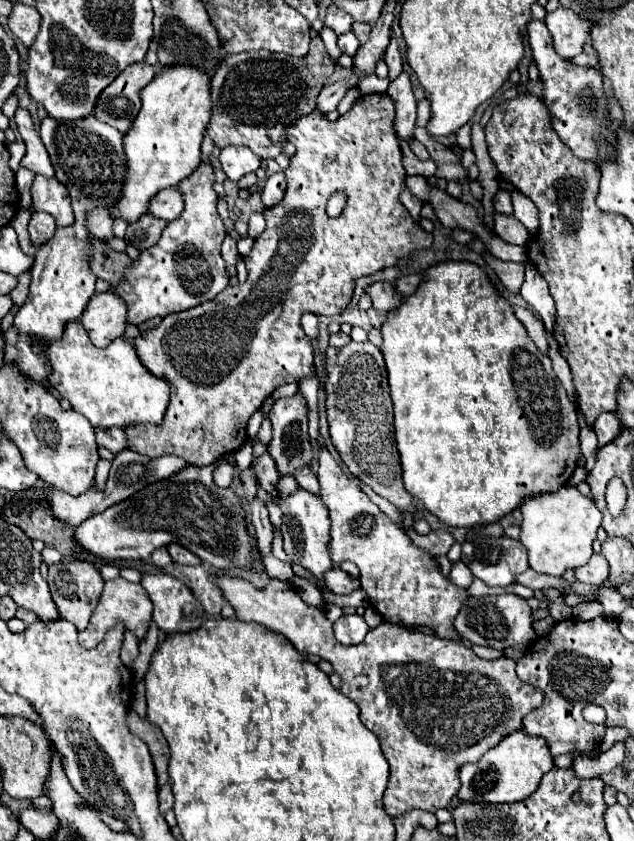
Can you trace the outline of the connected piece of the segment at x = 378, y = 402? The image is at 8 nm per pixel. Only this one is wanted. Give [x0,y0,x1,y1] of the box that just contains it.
[325,342,413,514]

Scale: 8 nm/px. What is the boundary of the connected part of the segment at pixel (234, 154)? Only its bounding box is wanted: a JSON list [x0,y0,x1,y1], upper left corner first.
[219,146,261,182]

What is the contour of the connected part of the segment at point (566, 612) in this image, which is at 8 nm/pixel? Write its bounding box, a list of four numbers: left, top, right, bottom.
[549,590,573,622]

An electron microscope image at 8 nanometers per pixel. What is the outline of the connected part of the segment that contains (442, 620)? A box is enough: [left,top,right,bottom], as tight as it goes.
[317,446,469,640]

